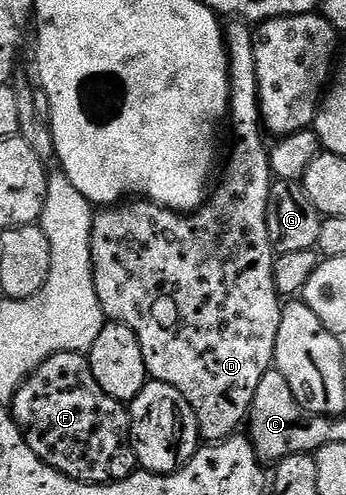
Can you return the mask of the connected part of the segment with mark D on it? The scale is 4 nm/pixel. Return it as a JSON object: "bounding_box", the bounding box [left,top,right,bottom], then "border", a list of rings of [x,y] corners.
{"bounding_box":[91,20,284,443],"border":[[[232,20],[225,29],[227,43],[227,60],[231,62],[231,108],[229,110],[229,125],[235,132],[239,142],[227,161],[227,170],[219,181],[219,186],[214,186],[209,199],[204,200],[198,209],[189,213],[176,213],[173,209],[166,209],[163,205],[154,205],[146,199],[135,199],[130,203],[120,203],[114,207],[107,207],[96,216],[91,232],[91,258],[93,259],[93,283],[97,287],[97,299],[103,308],[103,316],[108,322],[129,327],[133,335],[141,343],[141,355],[145,355],[145,367],[148,378],[152,381],[169,383],[169,387],[177,387],[181,395],[185,395],[185,403],[193,407],[193,415],[197,415],[199,435],[204,442],[214,443],[223,441],[226,437],[234,437],[244,428],[248,420],[253,395],[257,391],[257,383],[261,383],[261,375],[265,375],[272,368],[275,360],[275,344],[277,343],[277,331],[281,327],[281,315],[284,302],[281,300],[275,286],[275,258],[277,256],[273,243],[269,239],[269,223],[267,212],[269,211],[269,199],[271,198],[271,186],[273,174],[271,171],[271,154],[268,142],[263,142],[265,129],[261,124],[259,112],[259,84],[257,83],[257,59],[255,58],[255,35],[252,26],[246,21]]]}

